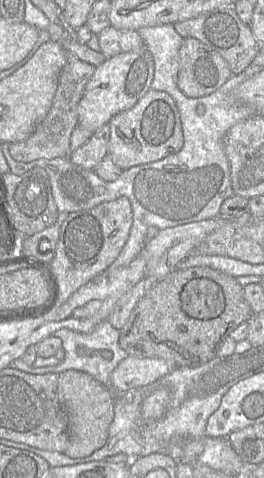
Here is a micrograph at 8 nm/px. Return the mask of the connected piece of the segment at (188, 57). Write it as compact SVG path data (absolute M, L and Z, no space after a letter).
M185 38L179 55L177 86L189 98L210 95L233 75L228 62L196 38Z

